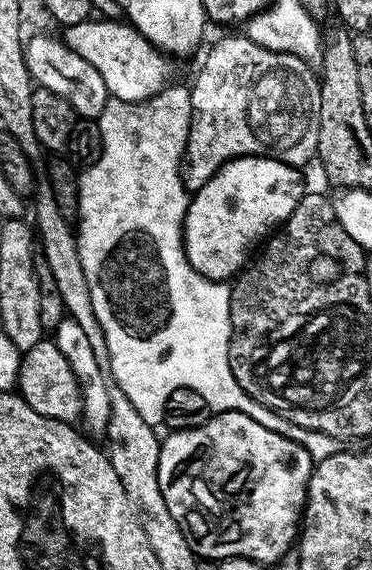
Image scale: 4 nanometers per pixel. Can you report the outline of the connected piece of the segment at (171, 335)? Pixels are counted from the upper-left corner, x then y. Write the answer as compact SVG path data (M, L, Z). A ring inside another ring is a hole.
M167 84L155 97L150 97L146 101L116 101L107 100L102 114L98 116L97 123L102 136L102 154L96 163L90 166L81 174L78 183L78 216L76 218L76 236L78 239L78 250L80 251L80 263L84 263L84 275L88 275L88 291L92 291L92 311L96 311L96 319L100 319L100 327L104 331L104 339L108 343L108 355L110 356L109 376L113 384L128 395L128 400L132 402L132 407L140 411L144 423L158 427L163 424L162 416L164 407L168 403L168 395L177 389L191 389L200 395L204 395L204 403L215 413L243 413L248 415L248 419L262 421L264 426L270 431L276 431L281 437L290 438L294 442L300 443L309 453L313 462L323 461L334 454L345 450L346 443L343 438L324 435L323 432L312 431L284 419L278 412L267 411L263 405L256 403L240 387L240 383L234 378L234 372L230 370L230 291L229 284L220 281L209 281L204 275L197 273L188 263L186 252L182 246L182 224L186 218L186 206L188 204L188 190L182 182L182 154L186 151L186 140L190 130L190 120L192 119L192 99L190 90L184 84Z

